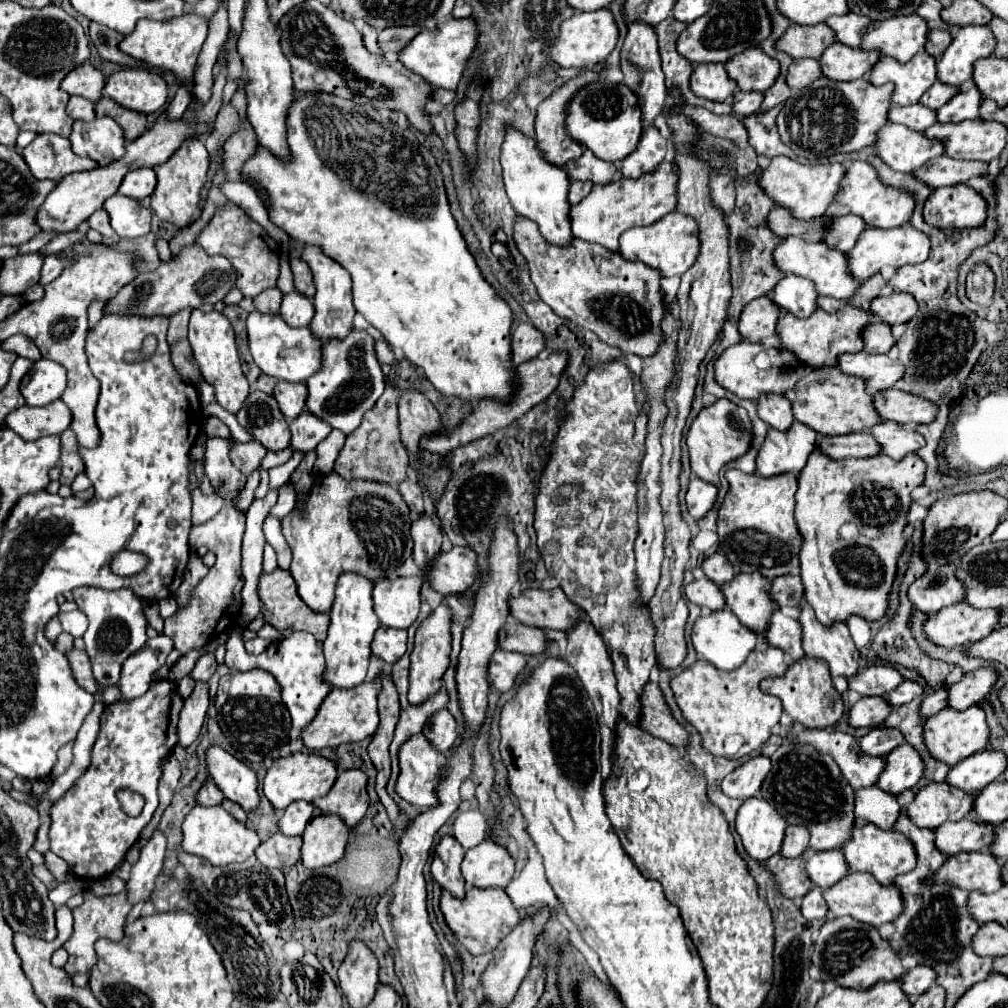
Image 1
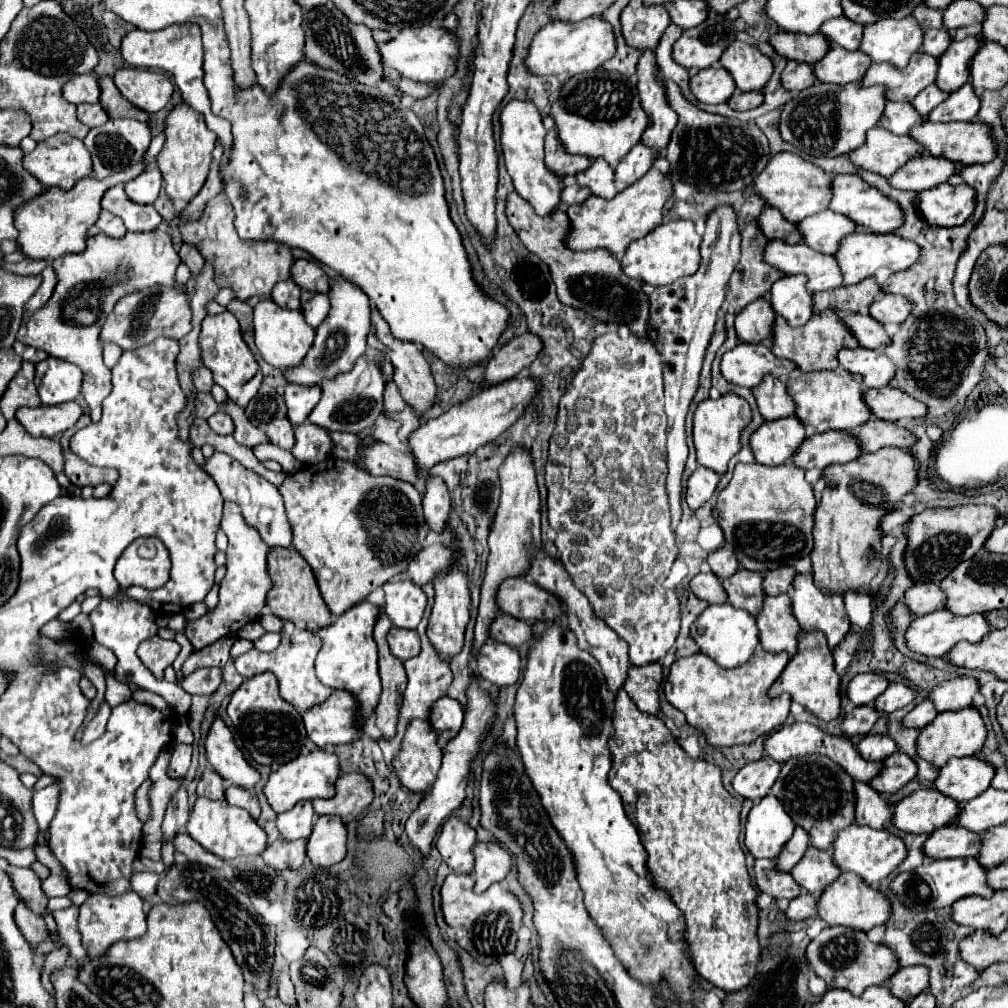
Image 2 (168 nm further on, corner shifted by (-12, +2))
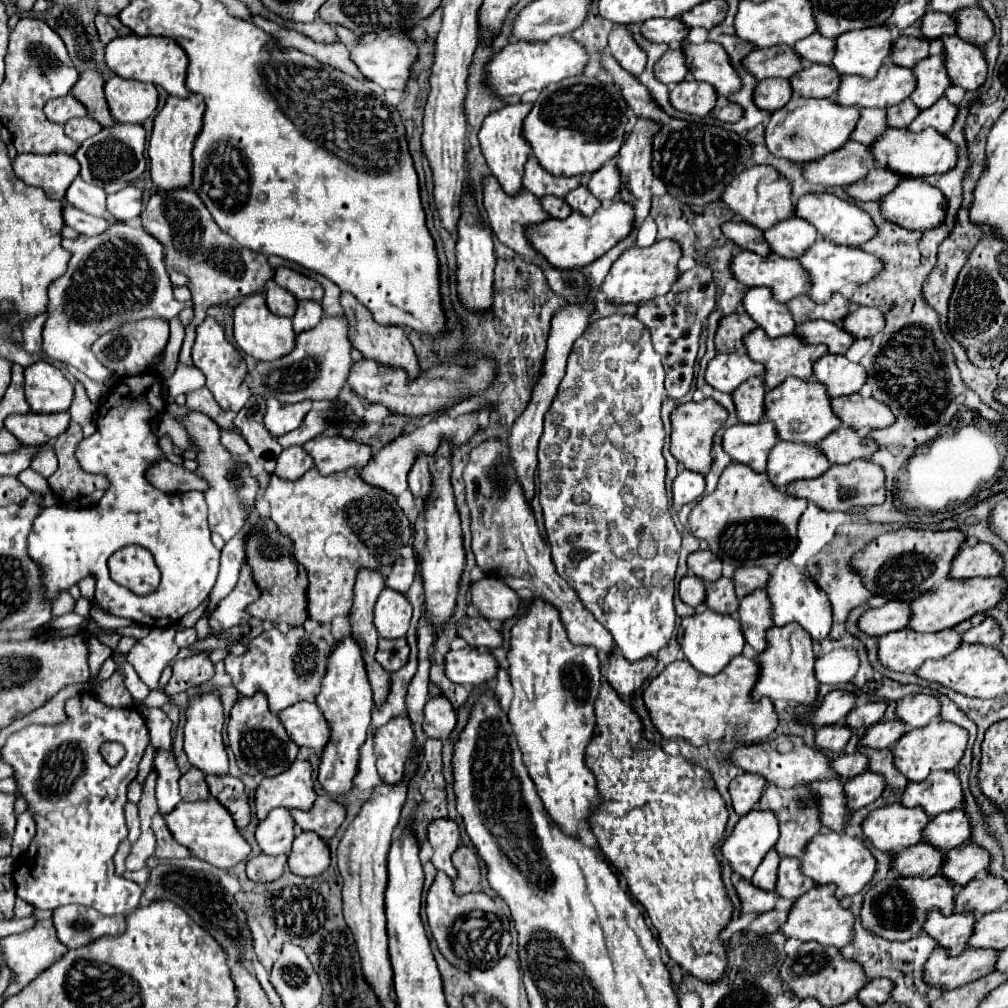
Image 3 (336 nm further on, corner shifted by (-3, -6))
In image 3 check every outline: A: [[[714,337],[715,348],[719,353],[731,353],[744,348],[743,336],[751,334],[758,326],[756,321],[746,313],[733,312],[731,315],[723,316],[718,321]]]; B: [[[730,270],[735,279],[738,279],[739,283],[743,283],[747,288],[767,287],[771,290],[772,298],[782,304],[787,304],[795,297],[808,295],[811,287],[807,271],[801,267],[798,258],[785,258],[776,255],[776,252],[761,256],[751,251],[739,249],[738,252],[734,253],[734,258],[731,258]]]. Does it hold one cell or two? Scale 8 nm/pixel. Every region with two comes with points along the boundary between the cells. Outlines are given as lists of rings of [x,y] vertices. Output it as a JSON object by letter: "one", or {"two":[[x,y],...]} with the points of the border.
{"A":"one","B":"one"}

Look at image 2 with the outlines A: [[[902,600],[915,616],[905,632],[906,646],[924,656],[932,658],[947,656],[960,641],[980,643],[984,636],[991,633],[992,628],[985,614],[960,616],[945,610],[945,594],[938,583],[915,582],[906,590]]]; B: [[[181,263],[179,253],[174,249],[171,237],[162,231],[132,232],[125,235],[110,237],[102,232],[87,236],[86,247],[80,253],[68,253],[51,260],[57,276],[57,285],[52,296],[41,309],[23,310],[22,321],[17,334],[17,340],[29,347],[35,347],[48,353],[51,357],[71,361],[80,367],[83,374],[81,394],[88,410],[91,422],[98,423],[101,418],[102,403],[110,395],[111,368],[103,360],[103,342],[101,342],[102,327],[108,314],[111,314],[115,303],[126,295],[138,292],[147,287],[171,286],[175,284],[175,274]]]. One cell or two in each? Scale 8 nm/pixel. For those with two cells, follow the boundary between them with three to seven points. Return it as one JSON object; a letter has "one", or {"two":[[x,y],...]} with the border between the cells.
{"A":{"two":[[944,609],[940,608],[915,617]]},"B":"one"}

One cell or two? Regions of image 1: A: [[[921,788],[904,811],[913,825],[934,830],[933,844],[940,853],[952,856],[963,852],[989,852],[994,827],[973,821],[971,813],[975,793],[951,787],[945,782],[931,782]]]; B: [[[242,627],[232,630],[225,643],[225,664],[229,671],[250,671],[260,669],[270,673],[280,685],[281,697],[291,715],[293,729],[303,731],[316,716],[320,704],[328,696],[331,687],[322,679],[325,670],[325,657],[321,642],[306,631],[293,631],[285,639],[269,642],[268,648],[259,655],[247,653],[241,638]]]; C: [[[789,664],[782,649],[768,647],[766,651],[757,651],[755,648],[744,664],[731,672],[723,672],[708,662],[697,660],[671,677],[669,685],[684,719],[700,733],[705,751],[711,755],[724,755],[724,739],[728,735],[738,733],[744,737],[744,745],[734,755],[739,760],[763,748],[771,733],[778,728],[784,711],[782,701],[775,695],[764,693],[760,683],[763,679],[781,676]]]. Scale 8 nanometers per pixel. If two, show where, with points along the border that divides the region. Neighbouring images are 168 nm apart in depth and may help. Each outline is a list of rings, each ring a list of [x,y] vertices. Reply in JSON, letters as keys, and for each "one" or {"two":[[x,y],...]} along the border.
{"A":{"two":[[970,816],[968,815],[957,820],[945,820],[934,830]]},"B":"one","C":"one"}

